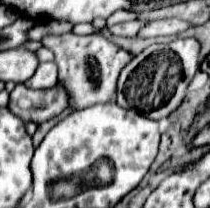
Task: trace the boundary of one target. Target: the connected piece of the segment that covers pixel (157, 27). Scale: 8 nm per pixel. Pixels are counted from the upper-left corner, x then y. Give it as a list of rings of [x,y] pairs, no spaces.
[[[169,18],[169,20],[153,20],[149,22],[145,28],[141,28],[139,36],[141,38],[149,38],[149,36],[173,36],[179,32],[185,32],[187,28],[191,28],[193,24],[179,20],[179,18]]]

